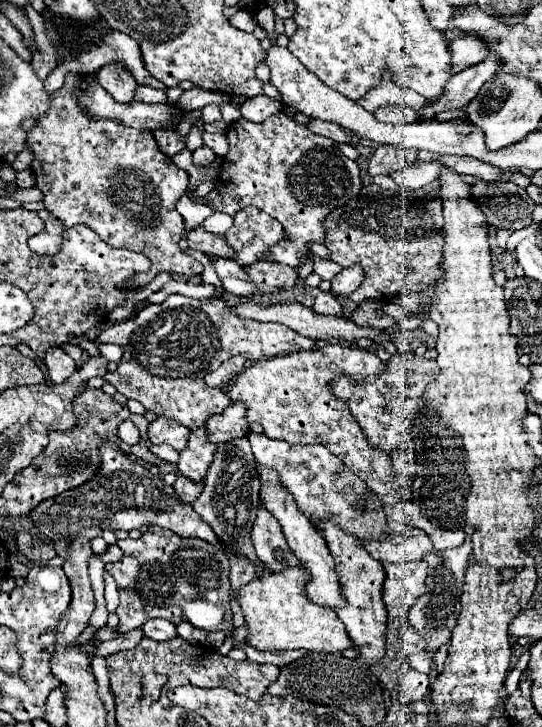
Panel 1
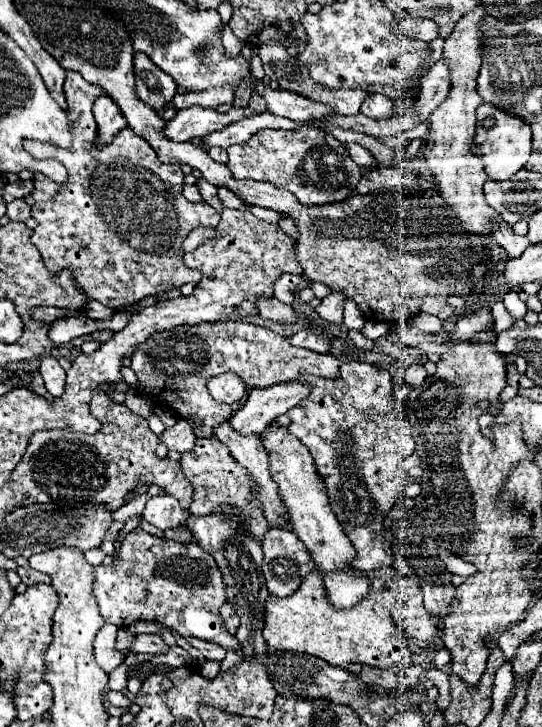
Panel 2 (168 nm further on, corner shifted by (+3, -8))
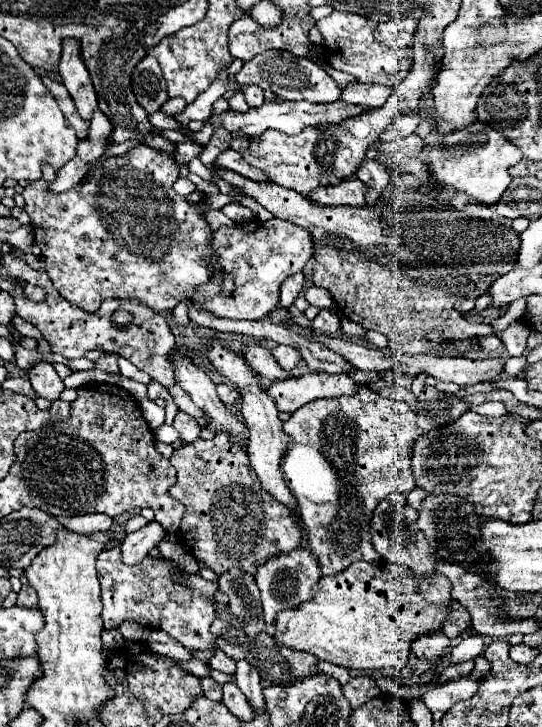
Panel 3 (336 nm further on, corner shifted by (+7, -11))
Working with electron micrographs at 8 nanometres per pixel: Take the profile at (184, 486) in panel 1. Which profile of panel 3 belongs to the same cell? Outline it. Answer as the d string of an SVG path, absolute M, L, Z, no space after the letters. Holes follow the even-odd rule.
M150 521L146 527L142 527L136 533L128 533L124 539L124 545L120 547L122 563L124 565L140 563L148 555L148 551L158 545L158 541L164 537L164 533L166 531L156 521Z

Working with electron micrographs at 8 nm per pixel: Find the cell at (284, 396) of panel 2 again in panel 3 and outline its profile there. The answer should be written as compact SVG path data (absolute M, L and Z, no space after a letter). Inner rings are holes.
M306 373L300 377L292 377L284 383L272 383L266 391L272 399L276 399L278 411L296 411L316 399L354 395L358 387L360 385L346 373Z

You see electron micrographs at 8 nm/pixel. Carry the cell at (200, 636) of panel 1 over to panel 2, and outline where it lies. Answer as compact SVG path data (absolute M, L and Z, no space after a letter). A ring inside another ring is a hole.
M186 638L188 644L192 644L196 650L200 650L208 660L222 660L224 658L224 648L220 648L218 644L212 644L212 642L204 642L204 640L198 640L198 638Z

